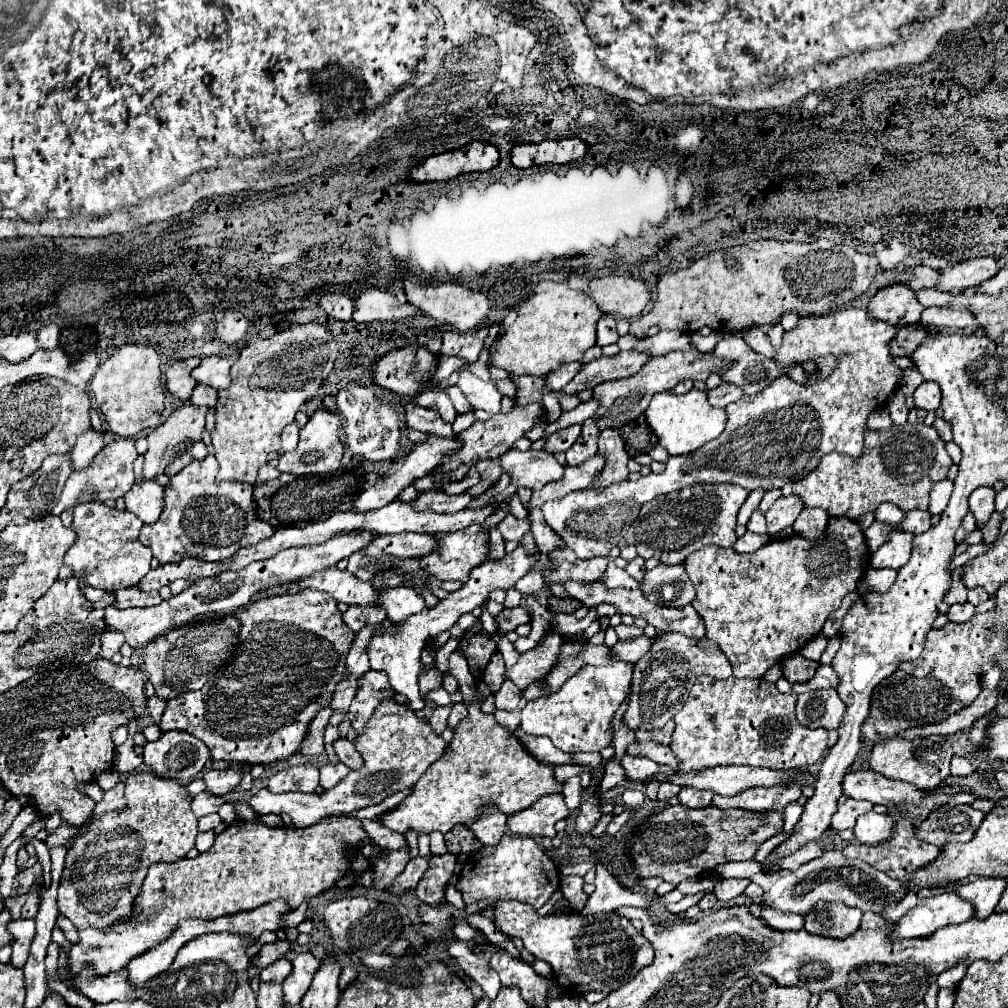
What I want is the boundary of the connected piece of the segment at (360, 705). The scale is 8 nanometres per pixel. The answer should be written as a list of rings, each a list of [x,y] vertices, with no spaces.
[[[369,671],[361,677],[361,687],[357,689],[357,695],[352,700],[348,710],[348,718],[351,719],[351,725],[357,733],[363,731],[365,723],[373,715],[375,707],[385,699],[393,697],[387,675],[381,671]]]

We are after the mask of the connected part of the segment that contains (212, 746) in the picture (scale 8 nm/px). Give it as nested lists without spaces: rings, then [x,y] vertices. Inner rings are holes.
[[[301,591],[253,601],[241,613],[241,633],[233,657],[203,689],[169,699],[159,721],[161,731],[187,731],[201,739],[215,761],[265,765],[297,753],[311,719],[333,699],[335,685],[345,679],[345,657],[355,633],[343,623],[337,601],[321,591]]]

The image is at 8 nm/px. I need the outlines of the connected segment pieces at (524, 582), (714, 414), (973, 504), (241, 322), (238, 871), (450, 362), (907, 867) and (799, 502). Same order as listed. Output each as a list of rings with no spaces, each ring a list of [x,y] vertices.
[[[542,554],[540,560],[537,561],[537,565],[535,565],[535,567],[525,575],[525,577],[521,577],[521,579],[515,583],[515,589],[519,589],[525,597],[537,593],[539,589],[545,587],[545,585],[543,585],[541,571],[543,571],[543,568],[553,568],[552,566],[553,562],[546,555]]]
[[[691,389],[689,393],[675,395],[675,393],[657,393],[645,411],[647,423],[657,435],[659,443],[669,451],[669,455],[689,455],[695,449],[703,447],[705,443],[713,441],[717,435],[723,433],[727,423],[725,409],[713,407],[707,401],[707,393],[701,389]]]
[[[981,487],[981,489],[975,489],[969,497],[969,509],[973,511],[975,515],[975,521],[977,523],[985,523],[991,513],[995,511],[995,489],[993,487]]]
[[[227,311],[217,323],[217,337],[223,343],[235,343],[247,335],[247,319],[239,311]]]
[[[327,817],[305,829],[269,827],[263,821],[231,823],[223,833],[215,835],[211,851],[201,853],[197,859],[153,863],[137,897],[131,923],[105,931],[79,929],[81,943],[71,949],[71,969],[81,971],[91,963],[97,975],[119,971],[133,957],[167,939],[181,919],[217,919],[279,897],[297,909],[307,897],[323,893],[343,877],[345,869],[351,867],[349,855],[363,841],[371,843],[361,829],[361,821],[351,817]]]
[[[442,356],[432,380],[431,389],[435,389],[443,380],[448,379],[458,368],[467,365],[468,363],[459,357]]]
[[[899,815],[897,817],[897,831],[893,833],[891,839],[879,843],[879,845],[861,845],[861,843],[849,843],[845,847],[845,857],[847,859],[863,859],[867,861],[871,867],[891,875],[893,879],[899,879],[901,883],[909,883],[911,875],[923,867],[927,867],[929,863],[933,863],[935,859],[939,859],[941,849],[931,845],[931,843],[923,843],[915,837],[915,819],[907,817],[907,815]]]
[[[789,495],[789,497],[781,497],[777,499],[771,509],[765,513],[767,517],[767,535],[775,535],[787,527],[793,525],[793,521],[797,519],[797,515],[803,511],[805,503],[803,499],[799,499],[799,495]]]

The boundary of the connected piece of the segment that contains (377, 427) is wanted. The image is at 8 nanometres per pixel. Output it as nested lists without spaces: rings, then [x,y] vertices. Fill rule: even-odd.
[[[347,383],[337,395],[335,411],[345,419],[345,445],[355,455],[365,455],[371,461],[391,459],[399,451],[399,437],[403,433],[403,409],[399,405],[399,395],[393,395],[379,385],[361,387],[357,383]]]

